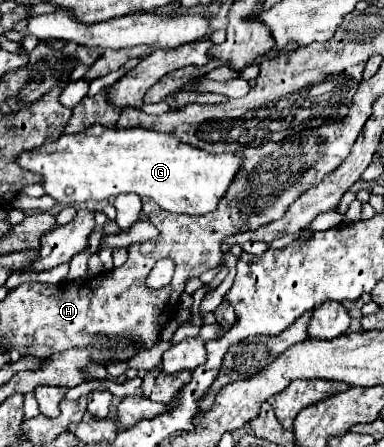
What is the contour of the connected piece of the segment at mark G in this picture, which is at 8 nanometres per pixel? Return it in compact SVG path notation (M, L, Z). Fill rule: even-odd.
M93 125L77 135L61 135L59 141L45 143L35 151L27 151L19 155L17 163L33 173L43 175L43 189L61 205L85 203L85 201L103 201L117 197L121 193L137 193L141 197L153 199L159 207L171 213L183 215L205 215L217 209L219 199L227 193L233 177L239 173L243 165L243 157L235 153L207 153L197 147L183 143L179 137L169 133L159 133L143 127L135 129L107 129L101 125Z

